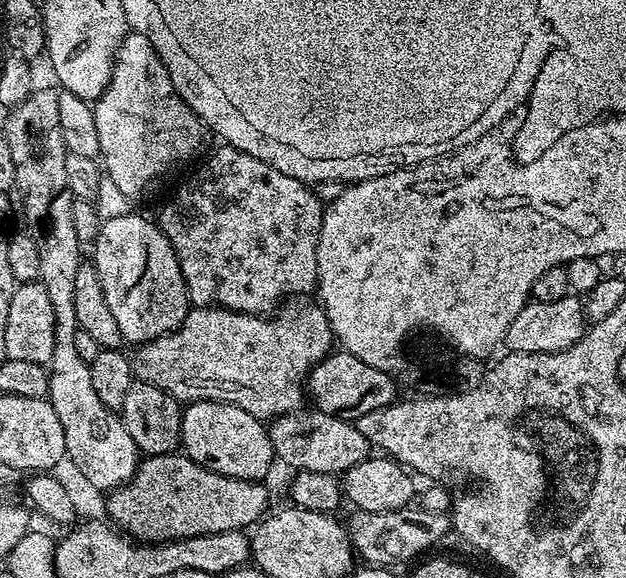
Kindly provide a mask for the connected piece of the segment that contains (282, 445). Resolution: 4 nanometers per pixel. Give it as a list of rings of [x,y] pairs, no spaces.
[[[298,410],[278,416],[268,425],[273,455],[278,461],[290,464],[297,472],[343,474],[351,466],[370,459],[371,445],[359,434],[356,423],[316,410]]]

